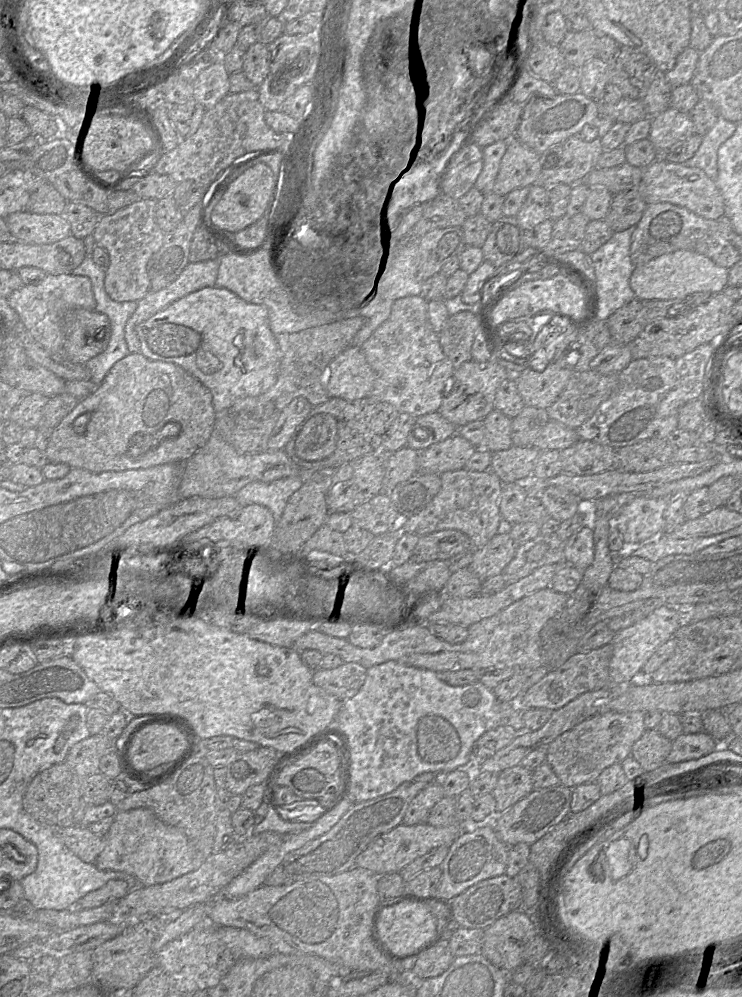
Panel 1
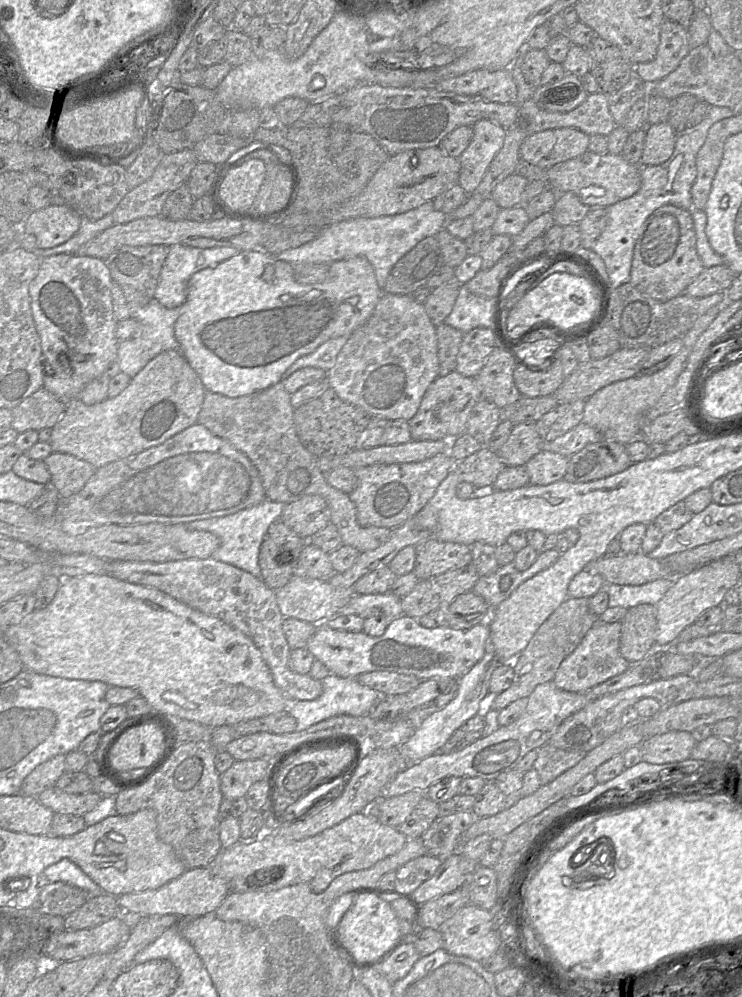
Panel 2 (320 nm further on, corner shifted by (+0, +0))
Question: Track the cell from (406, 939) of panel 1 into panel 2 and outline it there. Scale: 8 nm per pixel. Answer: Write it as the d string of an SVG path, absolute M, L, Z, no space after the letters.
M356 892L356 897L349 910L342 917L338 927L331 932L341 950L352 956L359 965L380 963L389 956L401 938L399 921L396 919L388 902L375 893Z

